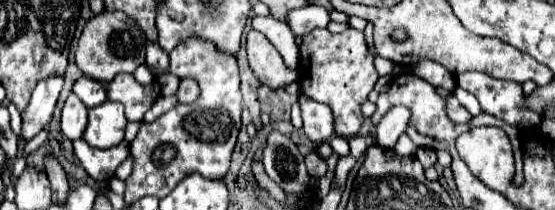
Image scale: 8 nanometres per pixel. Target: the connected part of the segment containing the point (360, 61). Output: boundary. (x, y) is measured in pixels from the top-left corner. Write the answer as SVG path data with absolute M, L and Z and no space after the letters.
M314 29L300 41L300 65L300 71L316 71L316 74L312 74L311 99L326 103L332 109L336 117L336 135L346 139L356 135L364 123L362 103L368 101L368 93L374 89L378 79L374 55L368 51L364 33L348 29L340 35L334 35L328 29Z

